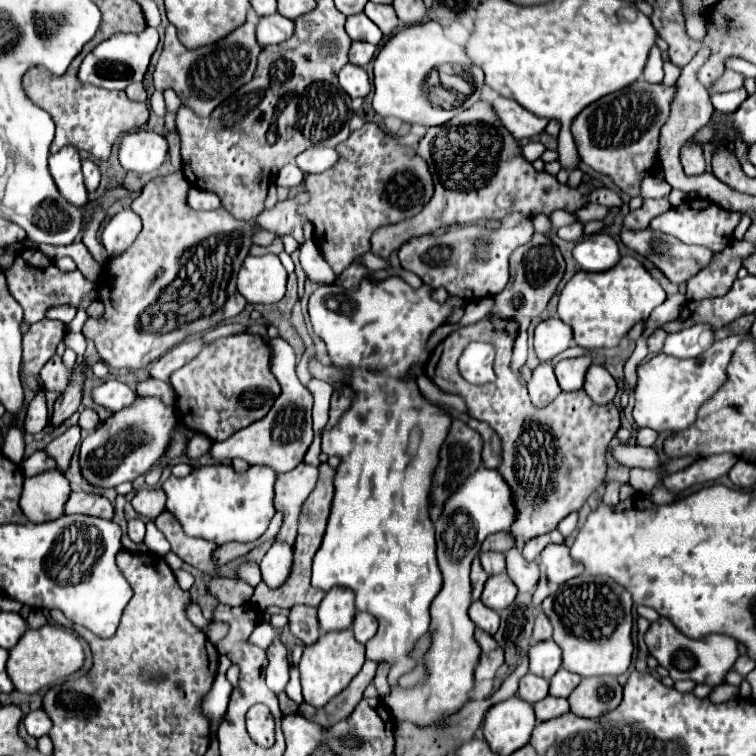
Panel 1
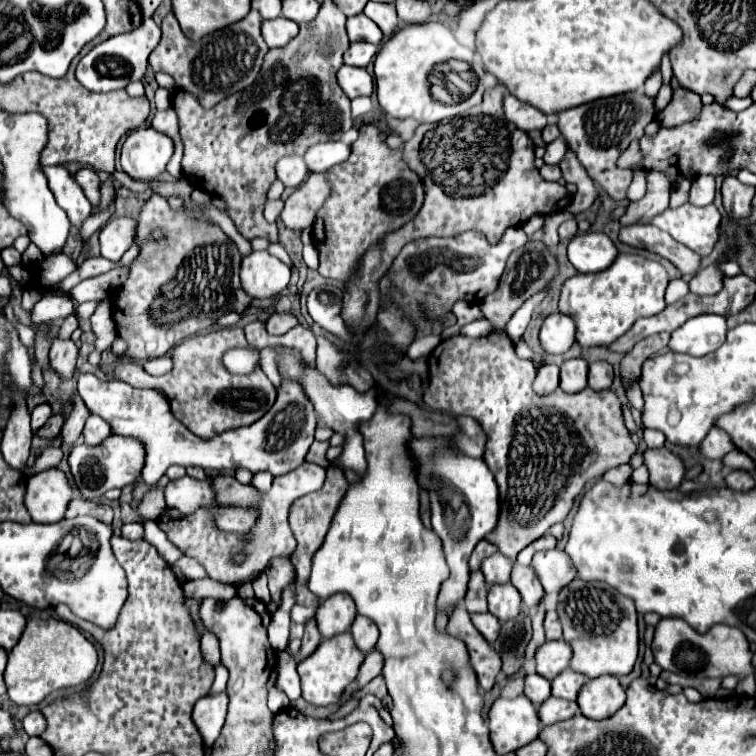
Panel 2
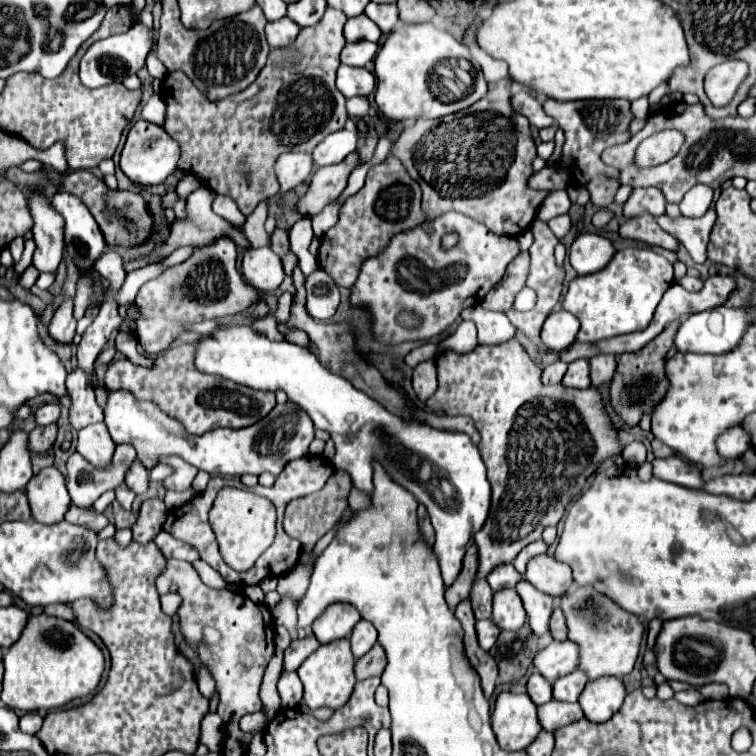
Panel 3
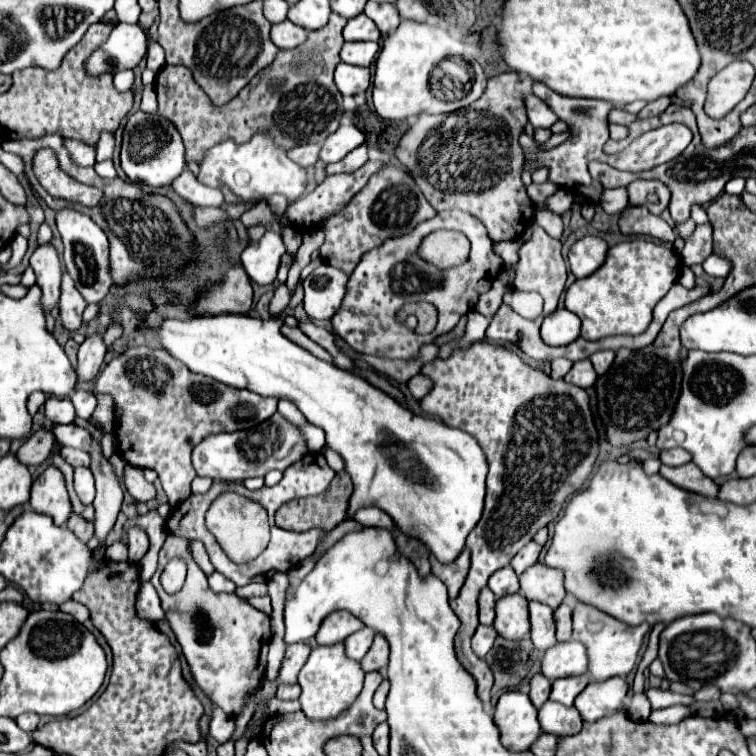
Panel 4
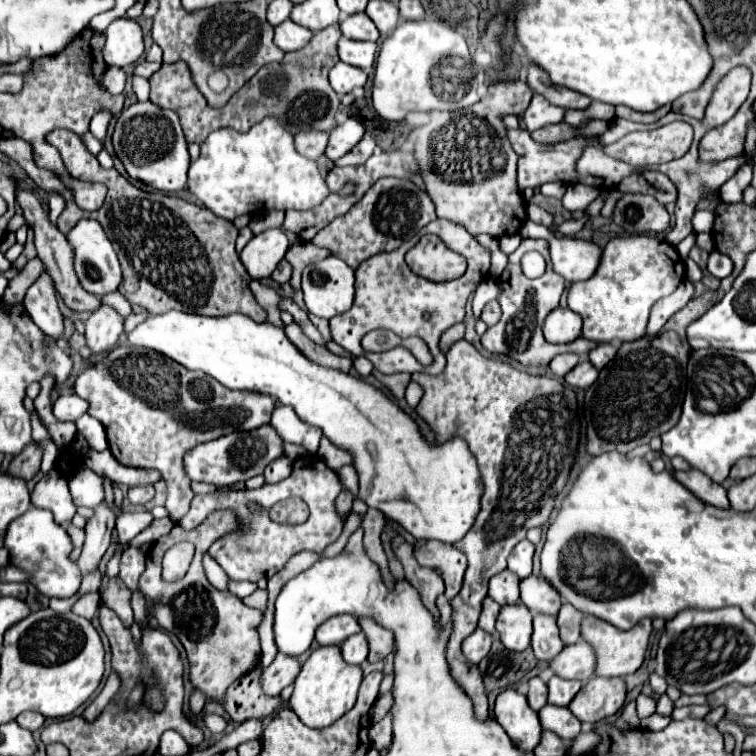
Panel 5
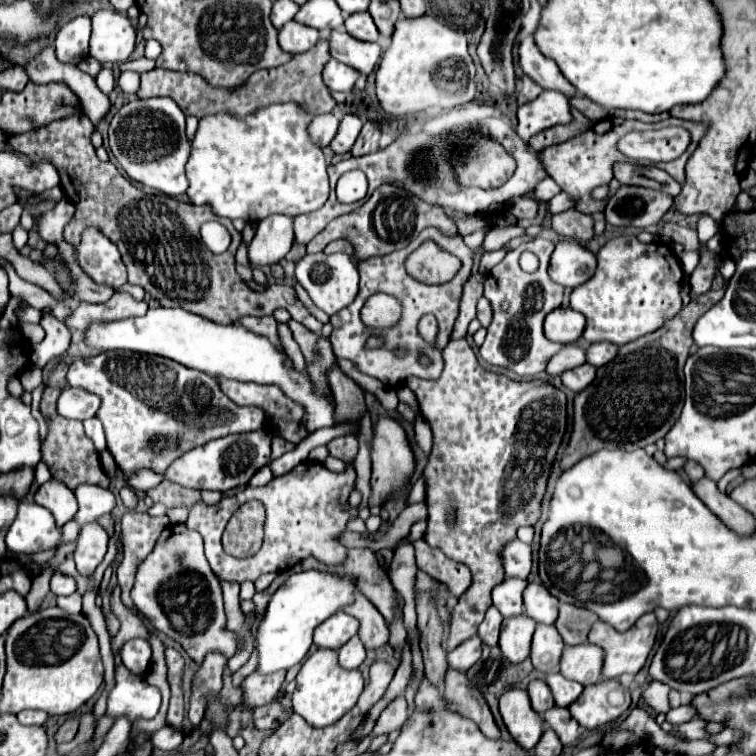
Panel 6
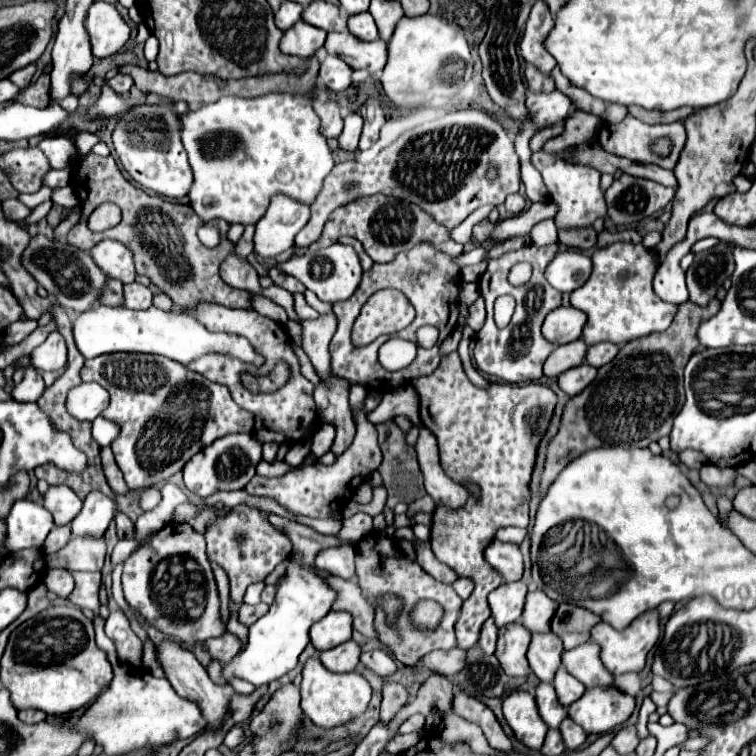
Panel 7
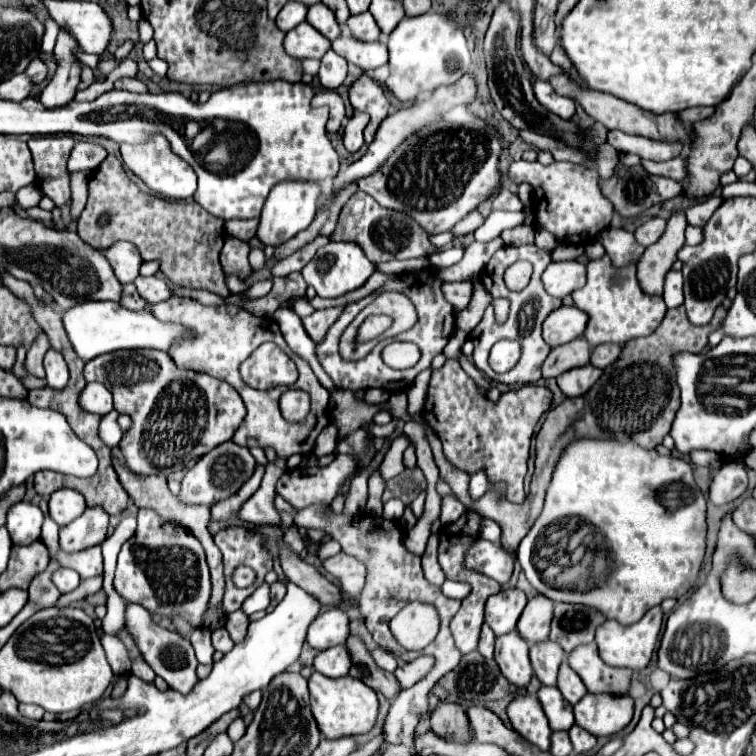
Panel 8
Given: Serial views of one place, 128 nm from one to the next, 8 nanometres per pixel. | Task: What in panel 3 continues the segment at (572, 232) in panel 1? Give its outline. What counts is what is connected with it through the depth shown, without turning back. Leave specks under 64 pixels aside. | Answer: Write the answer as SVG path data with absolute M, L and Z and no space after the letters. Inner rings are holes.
M556 216L556 218L552 218L550 222L548 222L548 226L550 226L550 230L556 234L556 238L564 238L566 234L568 234L568 230L570 230L570 216Z

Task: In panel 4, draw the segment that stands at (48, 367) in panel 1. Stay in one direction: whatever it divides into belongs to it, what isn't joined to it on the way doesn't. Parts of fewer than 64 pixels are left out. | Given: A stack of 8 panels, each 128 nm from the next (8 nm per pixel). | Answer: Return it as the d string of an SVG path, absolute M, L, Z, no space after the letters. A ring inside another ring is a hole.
M68 274L62 276L62 296L60 296L60 320L68 330L78 330L82 324L82 312L86 308L86 300L76 292L72 278Z

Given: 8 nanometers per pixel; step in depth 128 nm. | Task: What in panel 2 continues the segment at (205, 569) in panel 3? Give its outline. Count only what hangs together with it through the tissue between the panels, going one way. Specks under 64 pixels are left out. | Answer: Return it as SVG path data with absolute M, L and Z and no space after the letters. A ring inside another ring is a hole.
M188 556L180 558L180 560L176 562L176 566L180 566L180 570L184 572L184 576L186 576L188 580L206 578L206 576L208 576L208 574L204 572L204 566L202 566L198 560L192 560L192 558L188 558Z

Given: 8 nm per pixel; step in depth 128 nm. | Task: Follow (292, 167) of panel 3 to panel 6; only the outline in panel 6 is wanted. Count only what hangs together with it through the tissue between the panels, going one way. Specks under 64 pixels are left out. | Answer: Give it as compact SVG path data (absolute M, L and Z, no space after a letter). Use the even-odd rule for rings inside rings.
M330 112L330 114L318 114L312 122L310 122L310 136L314 140L314 144L318 146L328 146L332 142L332 138L336 136L338 132L338 126L340 126L340 120Z

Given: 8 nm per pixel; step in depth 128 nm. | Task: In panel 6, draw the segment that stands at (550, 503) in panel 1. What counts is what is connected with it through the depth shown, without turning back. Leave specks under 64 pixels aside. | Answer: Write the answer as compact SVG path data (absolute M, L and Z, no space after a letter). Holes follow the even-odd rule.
M462 338L462 340L450 340L448 346L444 348L442 352L444 356L444 370L440 374L440 378L436 380L424 380L424 378L416 378L416 376L410 376L406 380L406 386L416 394L418 398L418 406L420 406L420 414L424 416L424 420L430 424L432 428L432 434L434 434L434 448L432 448L432 454L430 454L430 460L424 468L424 476L426 476L426 484L428 484L428 490L426 490L426 504L428 504L428 530L426 530L426 536L424 540L432 546L432 548L440 548L448 558L460 562L460 564L466 564L470 570L472 570L472 586L468 588L468 592L464 596L460 596L458 604L454 606L452 610L452 620L450 620L450 638L448 638L448 650L456 648L458 644L462 644L464 640L476 636L476 630L478 630L478 624L484 620L484 614L486 610L492 606L492 600L490 600L490 592L494 586L498 586L502 580L504 580L504 570L502 570L502 562L500 562L500 550L502 546L508 542L508 540L514 540L516 538L516 530L520 526L534 526L536 520L540 518L540 502L542 502L542 496L546 492L546 480L548 480L548 474L550 474L550 464L554 460L554 454L560 446L560 440L564 436L564 428L566 428L566 396L562 390L554 388L552 384L544 384L542 380L528 380L528 382L514 382L502 374L494 374L494 372L486 372L478 362L476 362L476 354L474 350L470 348L470 344ZM458 670L446 672L442 700L446 702L448 710L474 720L484 736L488 736L490 740L500 740L500 730L494 722L494 716L484 696L470 686L464 672L458 672Z

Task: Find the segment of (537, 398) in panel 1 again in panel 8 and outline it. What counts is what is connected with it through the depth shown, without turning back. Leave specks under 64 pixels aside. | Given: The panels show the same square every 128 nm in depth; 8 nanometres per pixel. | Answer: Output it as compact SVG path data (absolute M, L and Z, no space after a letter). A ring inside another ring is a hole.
M576 338L568 344L556 346L544 360L542 378L556 378L562 372L586 366L590 364L590 356L592 356L592 346L588 344L586 338Z

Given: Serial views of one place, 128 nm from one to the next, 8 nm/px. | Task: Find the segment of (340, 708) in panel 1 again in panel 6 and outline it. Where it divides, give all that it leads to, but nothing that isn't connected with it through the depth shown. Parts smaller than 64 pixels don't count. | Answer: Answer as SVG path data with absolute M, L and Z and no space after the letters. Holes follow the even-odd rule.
M360 592L354 594L354 602L342 608L346 614L352 614L358 622L358 636L366 648L380 648L388 642L388 626L376 606Z

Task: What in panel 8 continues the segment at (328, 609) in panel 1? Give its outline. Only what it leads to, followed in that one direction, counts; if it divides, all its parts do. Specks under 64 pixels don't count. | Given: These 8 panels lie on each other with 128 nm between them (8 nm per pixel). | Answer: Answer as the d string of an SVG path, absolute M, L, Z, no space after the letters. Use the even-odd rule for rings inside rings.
M330 608L318 614L318 618L308 628L308 644L316 650L326 650L344 644L346 638L348 638L348 616L338 608Z

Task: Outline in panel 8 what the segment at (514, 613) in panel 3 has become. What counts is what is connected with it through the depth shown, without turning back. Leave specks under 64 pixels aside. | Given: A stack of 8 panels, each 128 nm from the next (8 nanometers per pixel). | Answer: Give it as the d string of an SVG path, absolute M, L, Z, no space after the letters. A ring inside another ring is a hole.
M516 630L508 632L508 636L496 638L496 662L504 678L518 688L526 688L532 680L528 650L530 646L520 638Z

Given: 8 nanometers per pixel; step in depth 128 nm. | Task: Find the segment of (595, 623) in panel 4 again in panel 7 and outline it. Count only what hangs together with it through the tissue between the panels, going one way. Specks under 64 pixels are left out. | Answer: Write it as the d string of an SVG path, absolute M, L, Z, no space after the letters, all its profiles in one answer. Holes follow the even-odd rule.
M646 610L644 614L640 614L628 628L624 630L614 630L610 624L600 622L592 628L592 640L600 646L600 658L606 664L606 668L618 676L618 674L626 674L626 672L642 672L644 662L648 652L652 650L652 646L656 644L660 636L660 616L658 610Z

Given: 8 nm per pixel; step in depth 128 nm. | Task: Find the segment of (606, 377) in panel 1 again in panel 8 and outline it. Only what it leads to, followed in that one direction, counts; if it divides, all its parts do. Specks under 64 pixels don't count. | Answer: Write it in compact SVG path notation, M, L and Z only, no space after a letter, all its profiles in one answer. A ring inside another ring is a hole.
M600 344L600 346L596 346L592 350L590 364L596 366L596 368L606 368L612 362L616 362L616 358L620 356L620 352L622 352L620 344Z

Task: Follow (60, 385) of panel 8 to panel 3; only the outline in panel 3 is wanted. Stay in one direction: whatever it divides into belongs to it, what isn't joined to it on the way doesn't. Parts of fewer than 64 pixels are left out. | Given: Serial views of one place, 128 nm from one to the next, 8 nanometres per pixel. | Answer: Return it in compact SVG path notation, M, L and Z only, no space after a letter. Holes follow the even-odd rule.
M30 192L28 206L34 216L34 266L38 272L56 272L62 260L64 250L64 230L62 230L62 218L56 214L52 204L38 192Z

